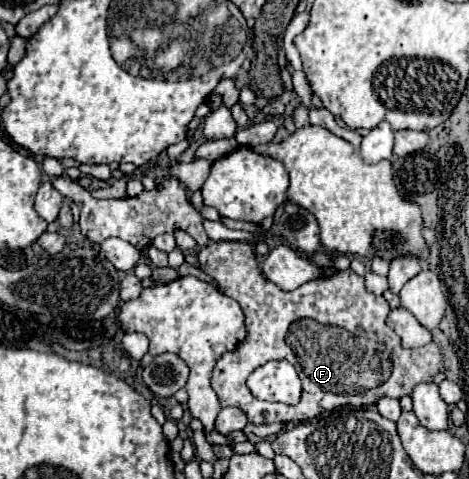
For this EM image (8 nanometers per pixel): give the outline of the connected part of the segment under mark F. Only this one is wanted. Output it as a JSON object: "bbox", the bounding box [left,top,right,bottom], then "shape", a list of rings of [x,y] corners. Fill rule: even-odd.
{"bbox":[197,242,443,424],"shape":[[[209,242],[203,246],[197,254],[200,268],[213,278],[213,284],[233,300],[237,300],[245,312],[245,326],[247,326],[247,338],[237,346],[233,352],[225,354],[211,376],[211,386],[219,396],[221,406],[237,406],[243,410],[251,424],[273,424],[273,422],[285,422],[285,424],[299,424],[316,418],[319,410],[333,410],[337,406],[371,406],[379,398],[401,398],[409,396],[413,386],[419,382],[431,382],[437,372],[443,370],[443,358],[439,352],[439,346],[435,342],[429,342],[421,348],[405,350],[399,342],[399,336],[387,326],[387,310],[389,304],[383,296],[375,296],[365,290],[363,278],[357,276],[351,268],[339,270],[331,276],[321,276],[315,280],[309,280],[307,284],[283,292],[277,284],[271,284],[259,268],[257,256],[253,252],[251,242]],[[269,360],[287,360],[295,366],[301,378],[301,400],[295,406],[279,404],[279,402],[265,402],[255,398],[247,388],[247,376],[259,368],[261,364],[267,364]]]}

